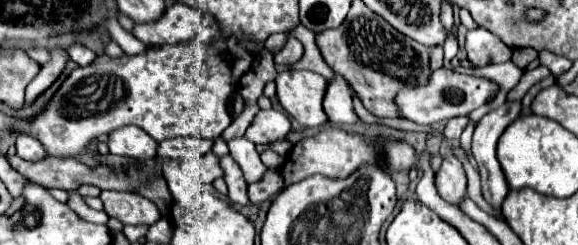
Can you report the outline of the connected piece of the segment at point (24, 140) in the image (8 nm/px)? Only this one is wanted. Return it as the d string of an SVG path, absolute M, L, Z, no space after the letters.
M21 133L21 135L17 137L17 155L23 157L23 159L27 159L27 161L39 161L39 159L43 159L47 153L45 153L45 149L43 149L43 145L41 145L39 139Z

